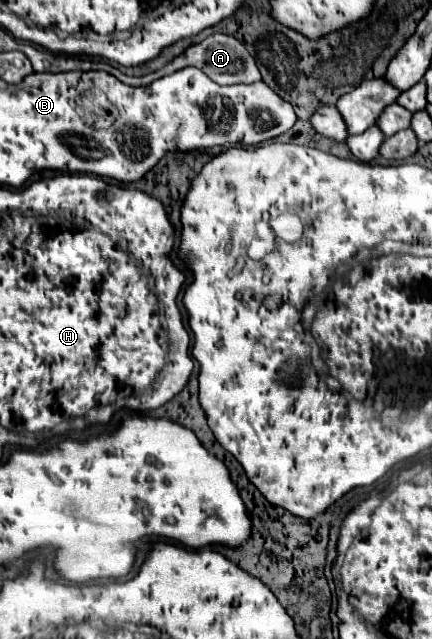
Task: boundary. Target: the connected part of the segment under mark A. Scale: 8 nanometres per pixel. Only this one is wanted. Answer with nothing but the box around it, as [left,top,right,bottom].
[127,33,261,87]

